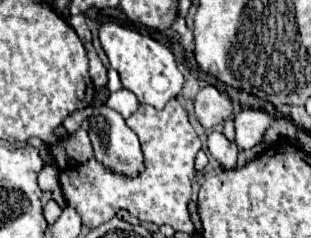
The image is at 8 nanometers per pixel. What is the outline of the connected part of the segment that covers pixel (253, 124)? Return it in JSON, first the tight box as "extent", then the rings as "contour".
{"extent":[235,108,271,148],"contour":[[[243,108],[235,114],[235,144],[239,148],[253,148],[263,140],[271,118],[263,110]]]}

